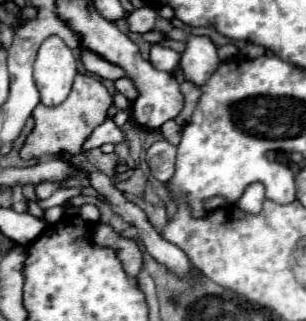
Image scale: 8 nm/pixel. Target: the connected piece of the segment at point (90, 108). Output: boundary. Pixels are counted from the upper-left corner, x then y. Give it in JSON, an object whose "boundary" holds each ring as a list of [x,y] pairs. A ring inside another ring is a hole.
{"boundary":[[[76,75],[74,87],[64,103],[58,107],[46,107],[38,105],[34,109],[34,129],[24,141],[24,147],[20,149],[22,159],[38,159],[44,155],[58,155],[62,151],[68,153],[80,153],[82,143],[90,133],[106,121],[108,107],[112,105],[112,95],[106,91],[106,87],[92,75]]]}

